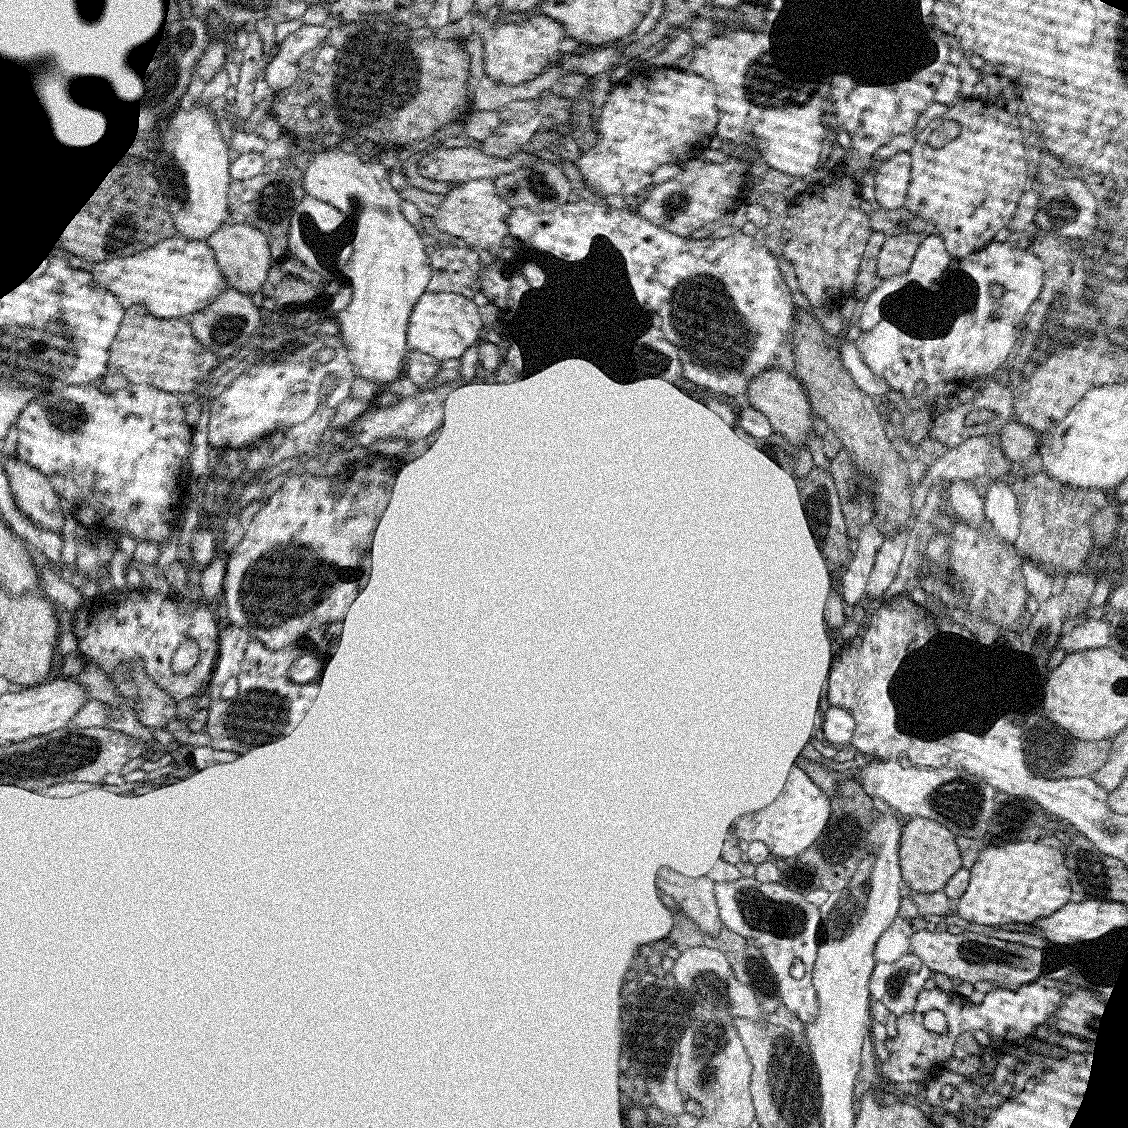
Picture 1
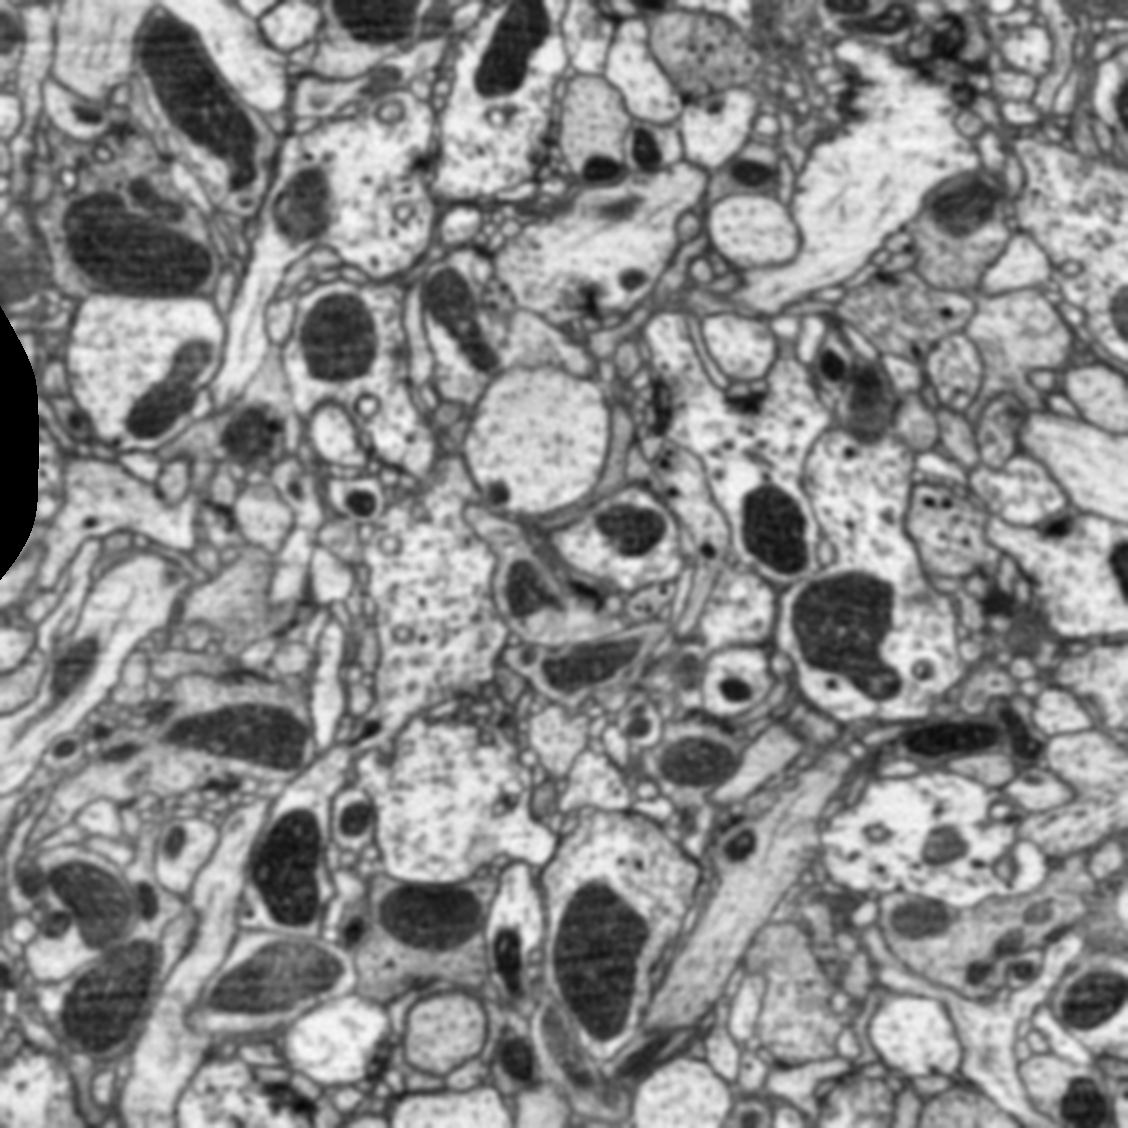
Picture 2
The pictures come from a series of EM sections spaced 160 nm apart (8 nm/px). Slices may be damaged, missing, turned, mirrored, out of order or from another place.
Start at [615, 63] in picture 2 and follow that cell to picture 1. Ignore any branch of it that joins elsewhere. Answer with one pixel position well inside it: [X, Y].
[176, 276]

